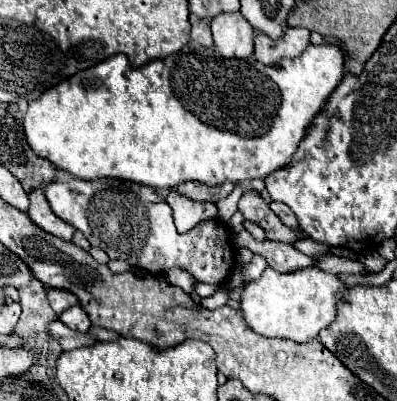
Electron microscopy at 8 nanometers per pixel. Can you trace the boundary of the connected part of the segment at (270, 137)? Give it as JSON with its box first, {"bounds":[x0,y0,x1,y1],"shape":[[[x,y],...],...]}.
{"bounds":[23,44,345,188],"shape":[[[191,44],[181,48],[177,54],[171,54],[163,60],[153,60],[141,68],[133,68],[125,54],[115,54],[97,66],[91,66],[83,72],[73,74],[71,78],[49,88],[45,94],[41,94],[37,100],[33,100],[25,112],[23,130],[25,130],[29,146],[37,154],[41,154],[57,168],[67,170],[81,180],[95,180],[95,178],[107,176],[107,178],[133,180],[139,184],[147,184],[151,188],[175,188],[179,182],[187,182],[187,180],[197,180],[207,186],[217,186],[225,180],[231,180],[237,184],[237,182],[245,182],[245,180],[253,180],[253,178],[265,178],[273,170],[279,170],[281,166],[289,164],[289,158],[295,154],[301,140],[307,136],[313,120],[323,112],[329,96],[341,84],[343,76],[345,76],[345,54],[337,44],[321,44],[321,46],[311,44],[309,50],[305,50],[305,54],[301,54],[301,58],[293,58],[293,60],[285,58],[277,66],[265,66],[257,60],[235,60],[235,58],[225,60],[215,50],[197,48]]]}

